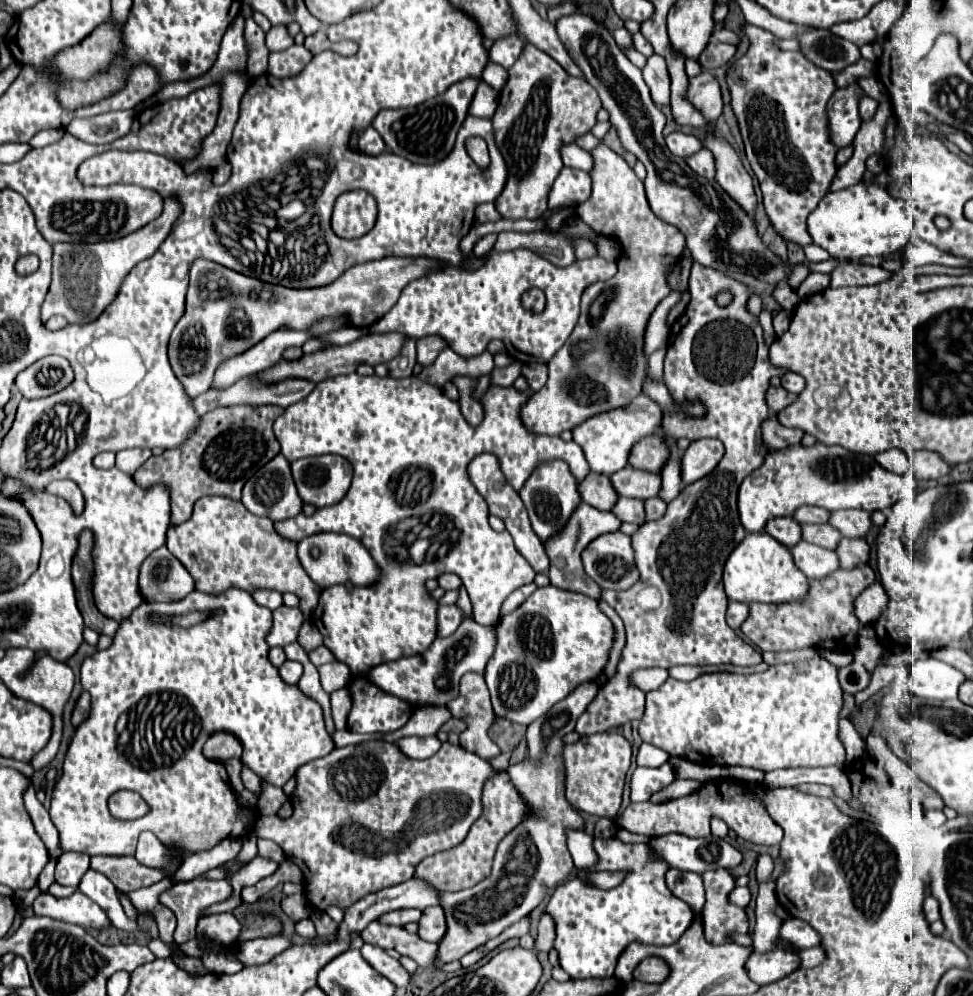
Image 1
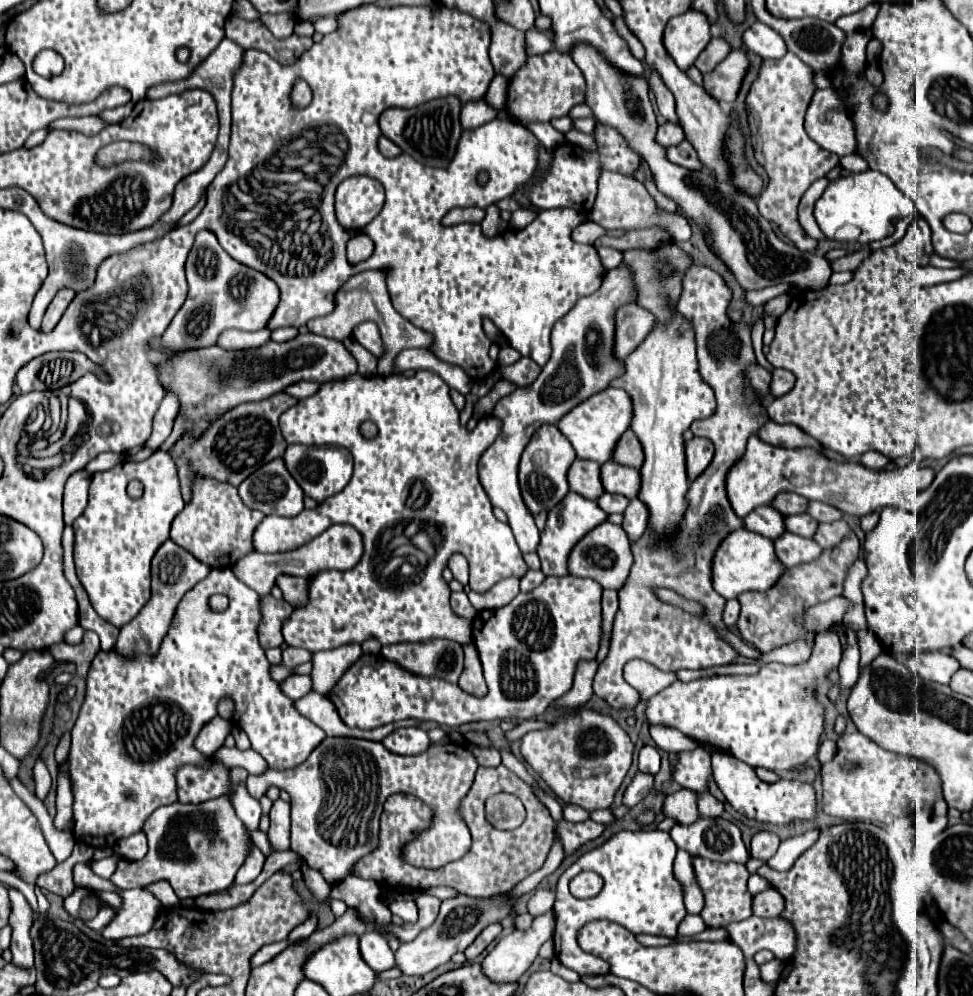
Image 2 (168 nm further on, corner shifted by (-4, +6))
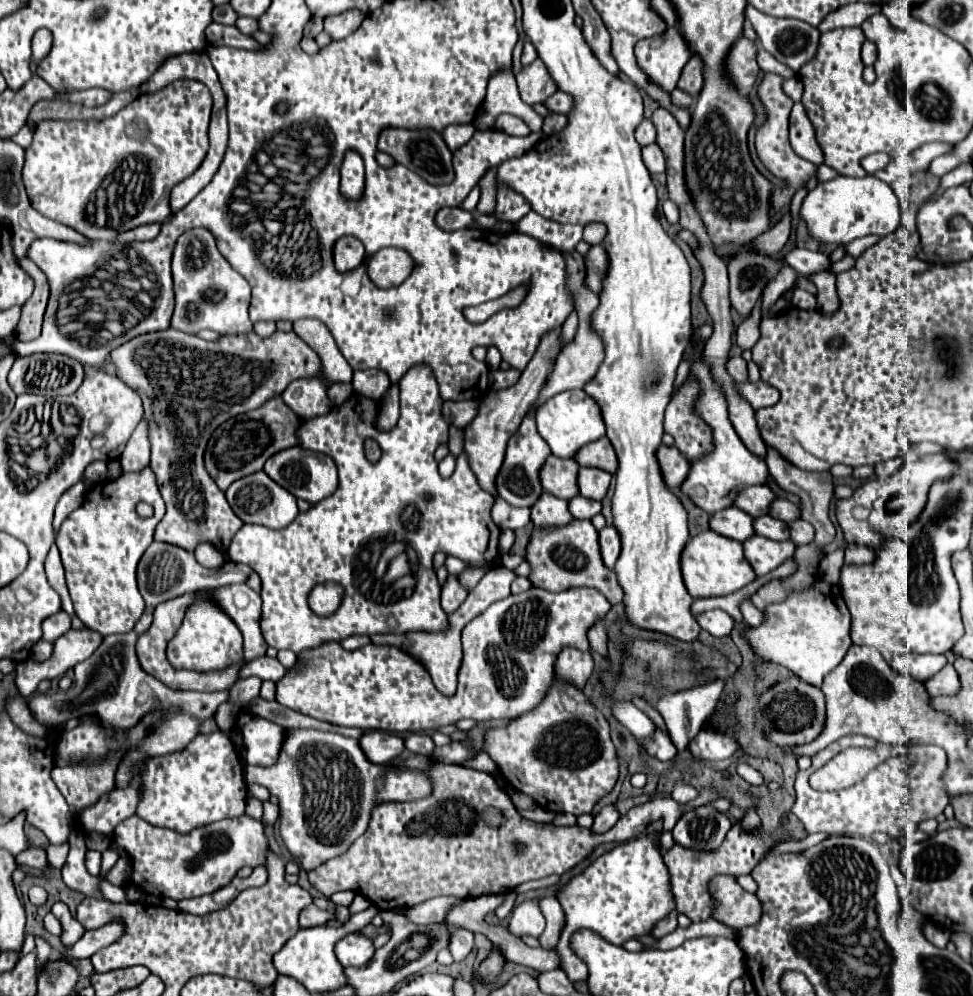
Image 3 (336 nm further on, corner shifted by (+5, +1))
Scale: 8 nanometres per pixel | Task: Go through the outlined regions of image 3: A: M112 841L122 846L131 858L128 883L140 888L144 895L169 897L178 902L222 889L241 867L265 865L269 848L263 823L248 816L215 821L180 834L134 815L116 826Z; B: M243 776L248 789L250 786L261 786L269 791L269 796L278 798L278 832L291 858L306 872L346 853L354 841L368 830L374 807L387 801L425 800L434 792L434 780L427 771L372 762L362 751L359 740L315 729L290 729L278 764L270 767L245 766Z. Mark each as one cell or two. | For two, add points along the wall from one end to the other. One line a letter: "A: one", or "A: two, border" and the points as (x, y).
A: one
B: one

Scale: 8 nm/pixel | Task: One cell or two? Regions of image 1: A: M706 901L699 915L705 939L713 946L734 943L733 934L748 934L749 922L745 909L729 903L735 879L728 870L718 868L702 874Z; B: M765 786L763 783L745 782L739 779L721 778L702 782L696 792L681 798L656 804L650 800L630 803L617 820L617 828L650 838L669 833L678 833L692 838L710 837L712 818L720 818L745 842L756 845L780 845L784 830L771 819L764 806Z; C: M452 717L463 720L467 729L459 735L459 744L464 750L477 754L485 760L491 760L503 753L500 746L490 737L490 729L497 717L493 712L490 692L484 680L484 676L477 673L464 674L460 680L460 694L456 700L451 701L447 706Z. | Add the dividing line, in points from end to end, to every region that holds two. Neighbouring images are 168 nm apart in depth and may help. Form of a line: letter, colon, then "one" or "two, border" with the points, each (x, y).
A: one
B: one
C: one

